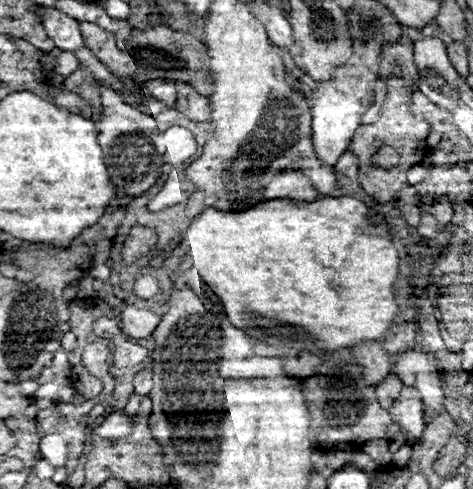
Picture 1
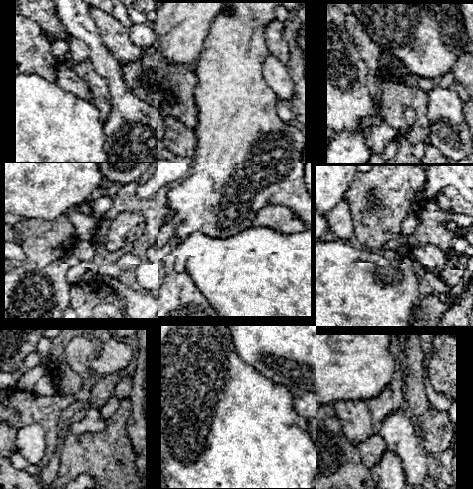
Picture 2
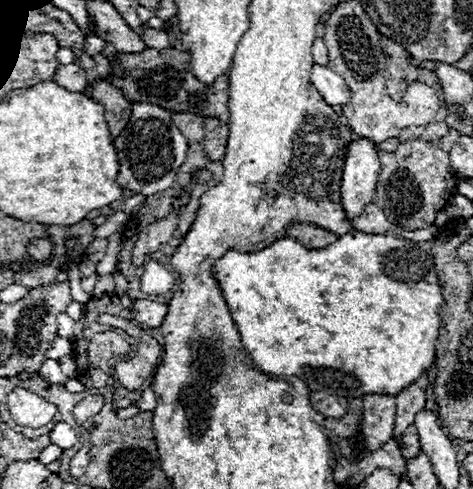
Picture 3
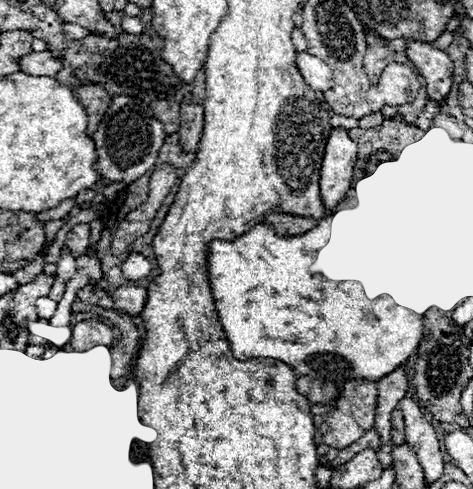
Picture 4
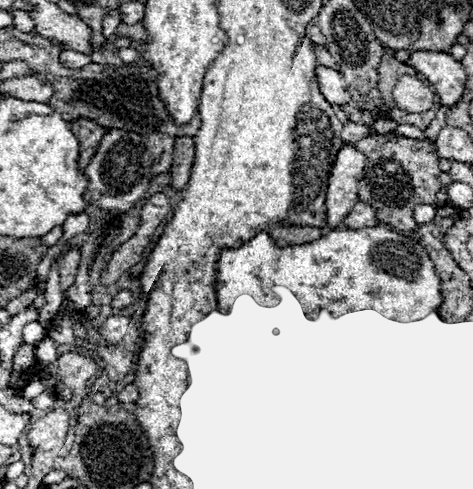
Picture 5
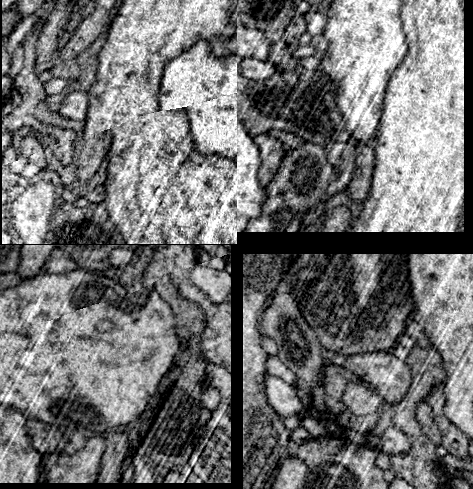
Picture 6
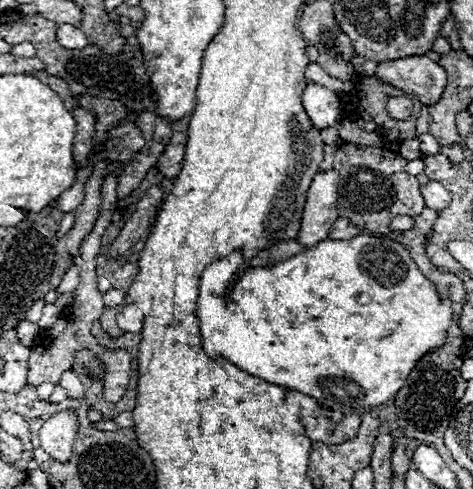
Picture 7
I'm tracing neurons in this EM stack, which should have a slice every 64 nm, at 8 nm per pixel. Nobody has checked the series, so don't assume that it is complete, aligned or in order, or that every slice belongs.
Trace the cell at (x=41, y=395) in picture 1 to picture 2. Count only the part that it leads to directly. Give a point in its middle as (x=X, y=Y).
(x=27, y=383)

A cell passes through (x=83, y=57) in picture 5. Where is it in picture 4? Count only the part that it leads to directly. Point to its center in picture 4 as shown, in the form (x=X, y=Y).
(x=74, y=32)

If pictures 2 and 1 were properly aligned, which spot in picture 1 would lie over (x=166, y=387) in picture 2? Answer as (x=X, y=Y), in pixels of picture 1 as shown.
(x=171, y=392)

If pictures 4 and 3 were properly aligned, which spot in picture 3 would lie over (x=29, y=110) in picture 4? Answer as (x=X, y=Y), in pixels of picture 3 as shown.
(x=50, y=123)

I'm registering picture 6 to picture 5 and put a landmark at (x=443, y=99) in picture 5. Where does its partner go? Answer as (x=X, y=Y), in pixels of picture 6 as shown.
(x=389, y=402)

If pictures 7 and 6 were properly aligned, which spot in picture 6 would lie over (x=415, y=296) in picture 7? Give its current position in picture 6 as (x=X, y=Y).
(x=159, y=321)

